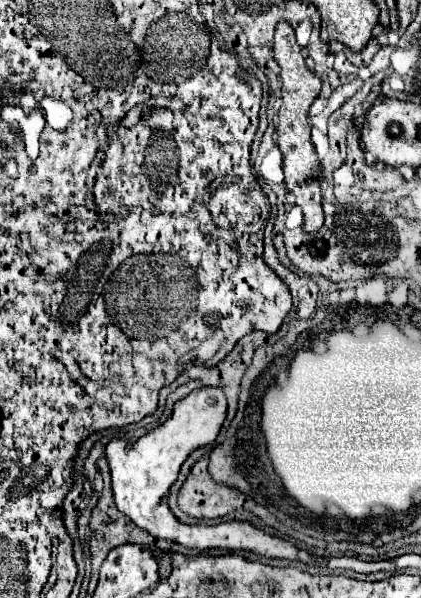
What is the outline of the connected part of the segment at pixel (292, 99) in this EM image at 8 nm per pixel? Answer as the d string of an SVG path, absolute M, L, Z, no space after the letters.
M280 21L276 27L274 37L274 59L282 67L280 79L282 79L282 107L278 111L278 147L284 155L284 185L286 189L296 197L296 205L304 211L304 231L314 233L324 225L324 211L322 211L322 171L320 171L320 159L316 155L316 149L310 141L310 123L308 123L308 109L312 101L318 97L322 81L306 67L306 59L302 53L302 47L296 41L294 29L288 21Z

